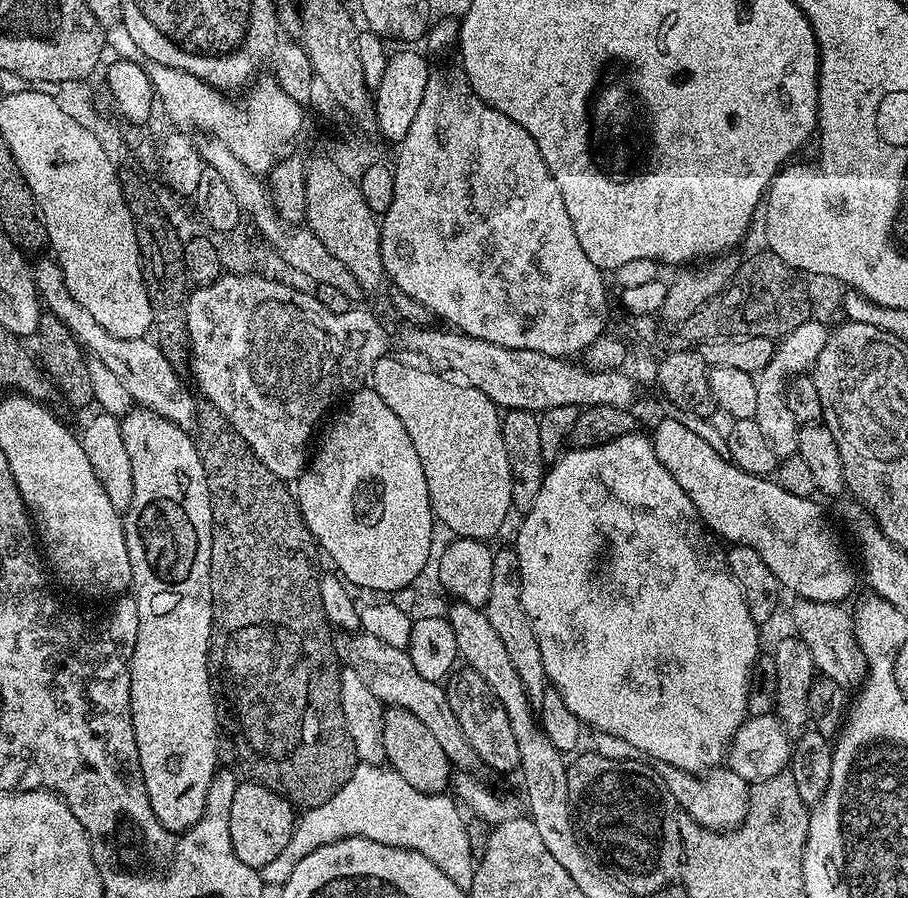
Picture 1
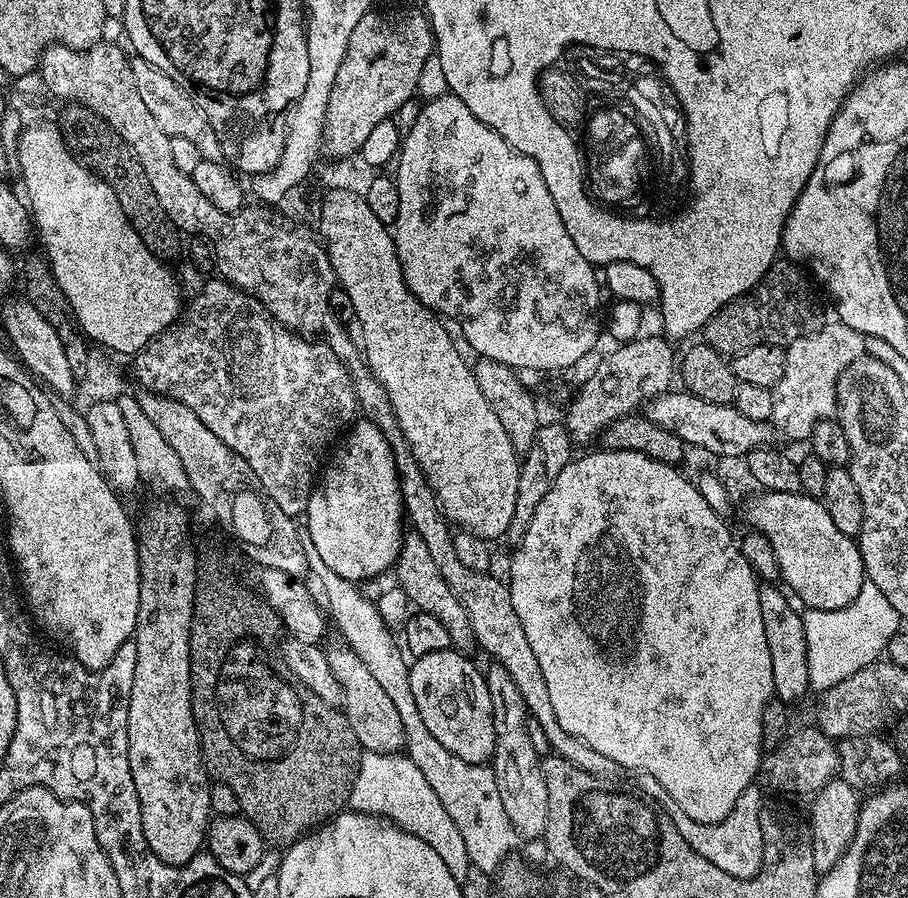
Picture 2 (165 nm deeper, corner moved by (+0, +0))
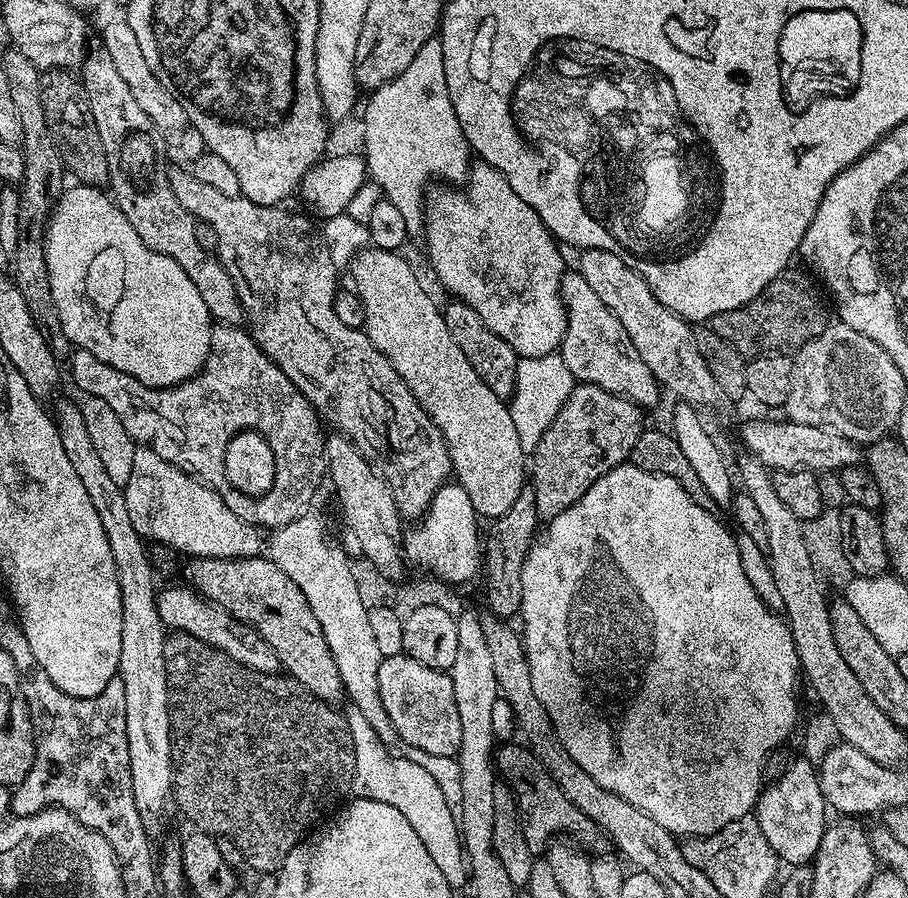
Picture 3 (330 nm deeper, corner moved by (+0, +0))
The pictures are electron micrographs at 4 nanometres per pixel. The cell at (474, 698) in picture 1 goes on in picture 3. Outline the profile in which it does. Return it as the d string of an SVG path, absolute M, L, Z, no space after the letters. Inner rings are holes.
M403 654L386 656L378 666L378 694L397 737L405 745L426 750L428 754L450 757L460 751L462 726L459 725L458 706L454 706L454 686L448 672L422 666L422 662L414 662L414 658Z

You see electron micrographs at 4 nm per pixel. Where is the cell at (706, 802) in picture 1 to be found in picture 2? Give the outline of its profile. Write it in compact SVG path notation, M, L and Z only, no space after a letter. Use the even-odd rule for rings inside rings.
M753 786L742 790L738 802L734 802L734 810L726 819L717 824L703 824L687 818L676 820L678 834L690 842L706 862L714 862L718 870L726 870L739 880L750 880L757 876L764 861L764 831L762 830L762 810L766 806L766 800L760 797L759 787Z

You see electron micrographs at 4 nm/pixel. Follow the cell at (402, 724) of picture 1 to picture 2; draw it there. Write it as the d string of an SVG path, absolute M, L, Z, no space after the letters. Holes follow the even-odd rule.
M328 648L326 655L330 662L330 670L334 670L334 678L338 678L340 683L344 717L350 722L350 730L354 730L354 735L358 737L361 749L378 754L399 753L405 747L402 720L386 690L382 690L382 686L352 648Z

